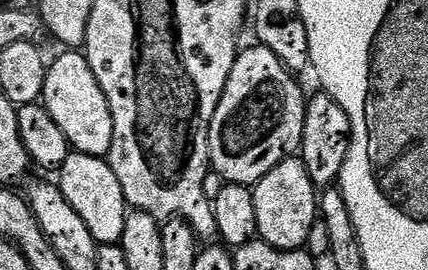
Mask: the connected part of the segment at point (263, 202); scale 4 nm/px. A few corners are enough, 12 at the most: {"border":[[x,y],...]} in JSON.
{"border":[[302,157],[253,187],[257,234],[278,250],[306,247],[317,188]]}

